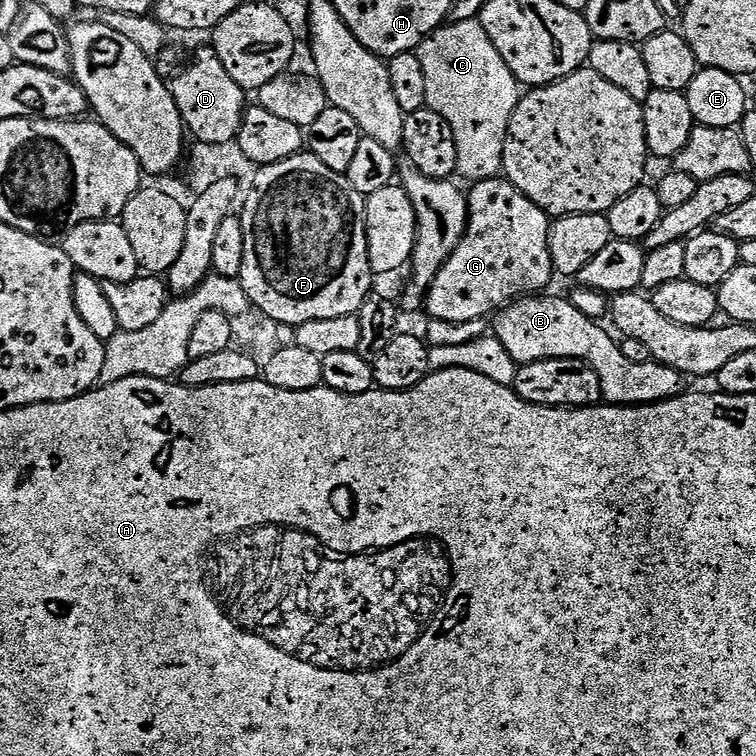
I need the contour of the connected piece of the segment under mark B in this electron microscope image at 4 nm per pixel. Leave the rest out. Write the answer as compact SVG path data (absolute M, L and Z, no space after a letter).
M533 294L513 300L508 307L495 313L494 334L502 346L506 346L510 358L514 358L517 366L558 358L584 360L598 374L600 394L603 403L608 406L659 404L661 400L671 400L673 396L681 395L681 373L665 364L639 364L631 360L616 345L617 337L603 328L603 323L582 314L582 310L578 310L571 299L564 297L563 300L560 296L548 295Z

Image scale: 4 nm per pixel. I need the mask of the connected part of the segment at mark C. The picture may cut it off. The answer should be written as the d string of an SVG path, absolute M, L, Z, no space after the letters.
M479 19L452 23L448 22L437 28L419 46L418 55L422 62L422 70L426 74L424 103L438 114L442 114L454 130L454 140L458 146L457 173L461 177L464 175L468 182L490 180L499 177L504 167L508 127L514 110L520 105L522 85L512 73L512 67L504 61L502 54L494 46Z

